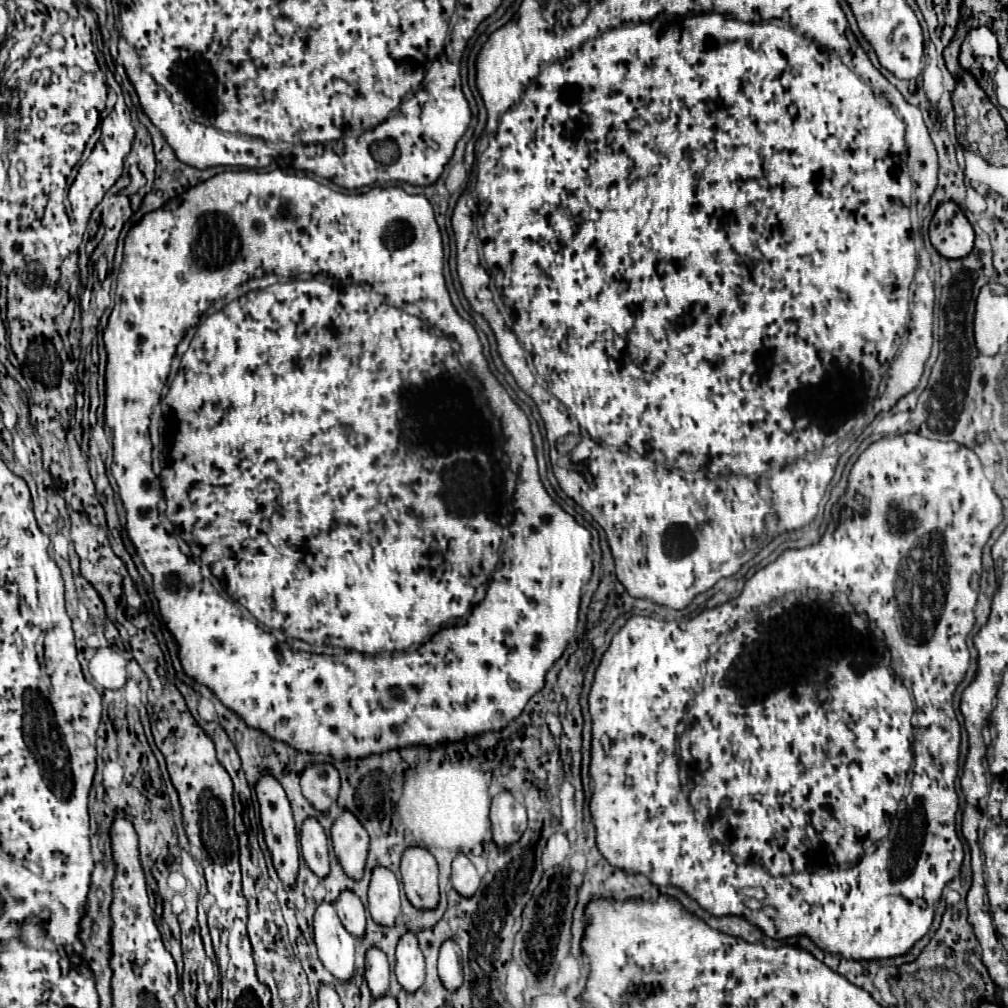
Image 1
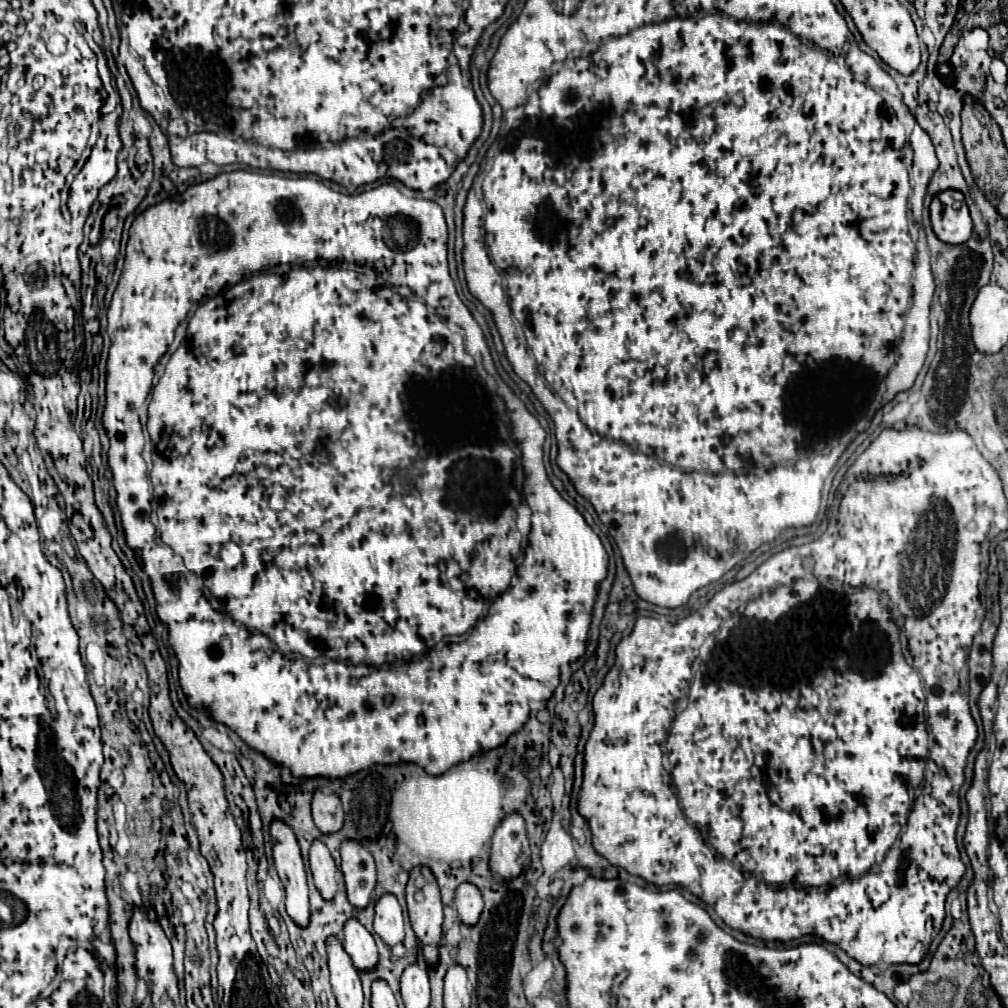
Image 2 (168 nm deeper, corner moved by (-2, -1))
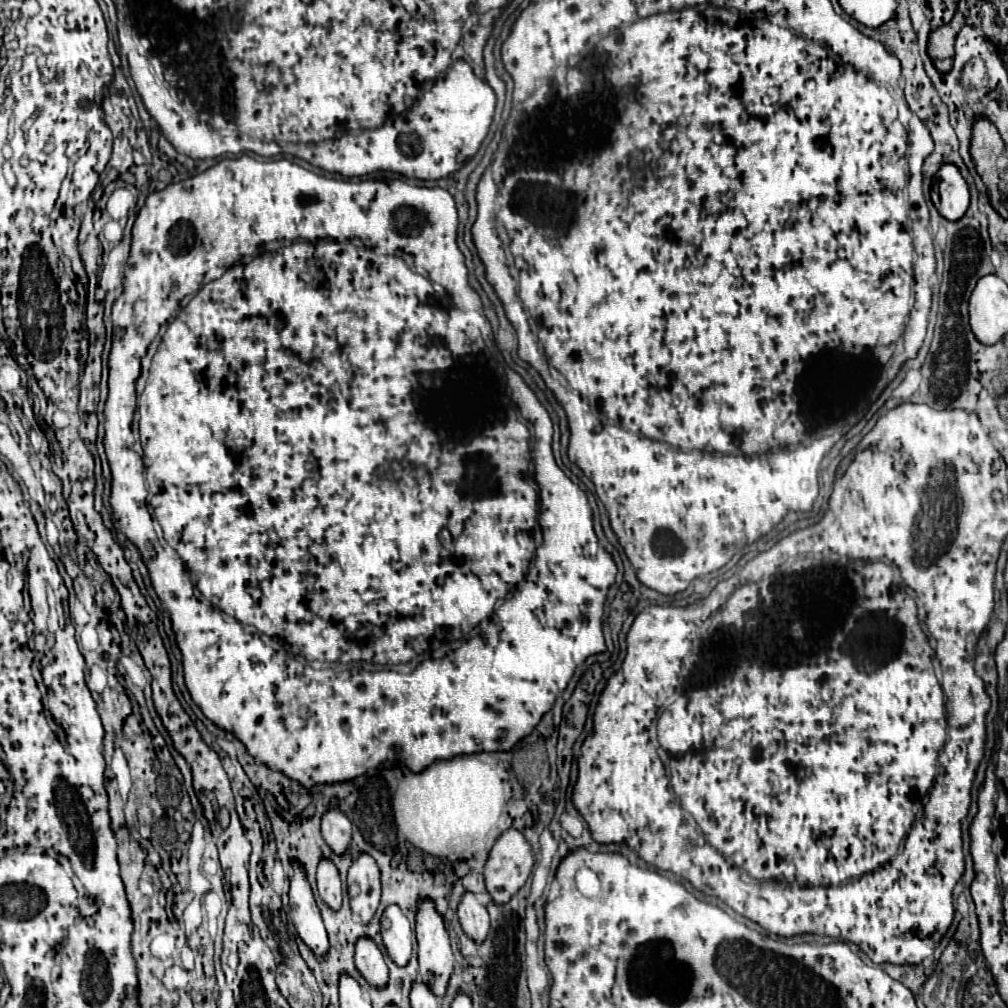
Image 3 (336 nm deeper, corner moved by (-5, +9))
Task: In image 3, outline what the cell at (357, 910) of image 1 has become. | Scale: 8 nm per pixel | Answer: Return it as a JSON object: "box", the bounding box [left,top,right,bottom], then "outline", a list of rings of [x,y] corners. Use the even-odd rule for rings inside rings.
{"box":[356,936,388,986],"outline":[[[360,936],[356,940],[356,970],[374,986],[386,986],[388,982],[388,966],[376,942],[368,936]]]}

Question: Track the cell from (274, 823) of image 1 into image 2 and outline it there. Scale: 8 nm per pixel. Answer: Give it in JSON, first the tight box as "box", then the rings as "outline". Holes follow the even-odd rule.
{"box":[271,820,309,928],"outline":[[[279,820],[271,824],[271,836],[277,840],[273,848],[273,860],[277,874],[287,890],[287,914],[297,926],[305,928],[309,924],[309,894],[299,844],[293,830]]]}

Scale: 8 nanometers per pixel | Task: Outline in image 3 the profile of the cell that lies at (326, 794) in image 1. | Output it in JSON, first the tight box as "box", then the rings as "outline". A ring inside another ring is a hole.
{"box":[322,810,352,854],"outline":[[[326,810],[322,816],[322,838],[326,844],[336,852],[342,854],[350,846],[350,834],[352,826],[346,814],[340,814],[340,810]]]}

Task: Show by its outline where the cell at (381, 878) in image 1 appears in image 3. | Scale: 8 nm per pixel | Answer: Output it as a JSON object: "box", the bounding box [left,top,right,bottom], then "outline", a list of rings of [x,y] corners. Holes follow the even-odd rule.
{"box":[380,904,412,966],"outline":[[[396,904],[384,910],[380,920],[380,934],[390,958],[398,966],[408,964],[412,954],[412,928],[408,918],[402,914],[402,910]]]}

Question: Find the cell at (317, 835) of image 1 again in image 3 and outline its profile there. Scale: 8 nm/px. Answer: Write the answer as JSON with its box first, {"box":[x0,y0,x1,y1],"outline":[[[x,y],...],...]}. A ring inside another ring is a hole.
{"box":[318,858,342,910],"outline":[[[322,858],[318,864],[318,894],[320,898],[334,910],[340,908],[342,904],[342,882],[340,882],[340,874],[338,868],[334,866],[334,862],[330,858]]]}

